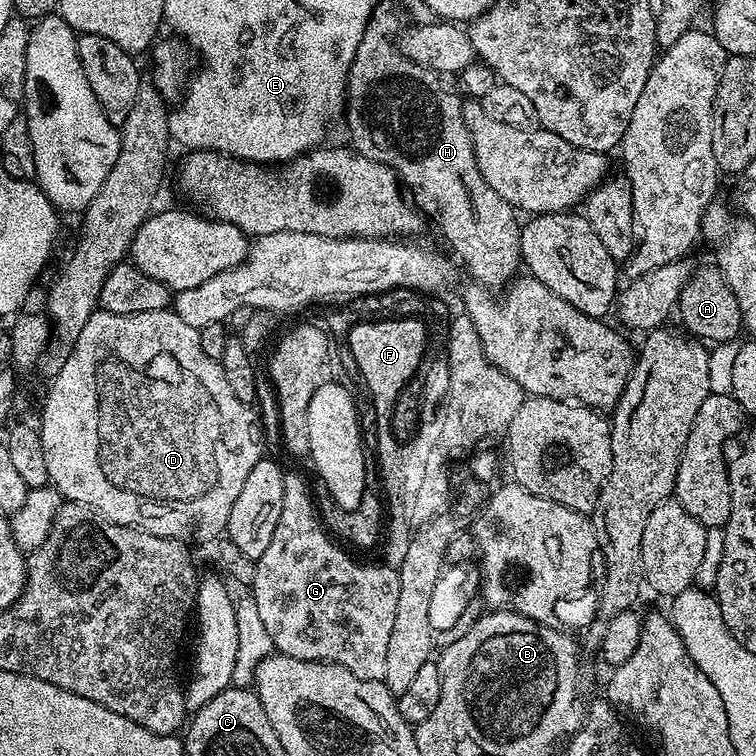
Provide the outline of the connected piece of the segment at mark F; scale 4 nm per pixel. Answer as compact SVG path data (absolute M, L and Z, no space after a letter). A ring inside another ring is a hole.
M398 318L396 320L378 320L376 322L357 321L348 332L348 345L354 354L359 368L361 381L364 380L372 398L376 421L375 432L386 428L388 436L396 434L394 429L394 408L398 398L403 395L406 384L417 370L424 350L428 347L428 337L421 319ZM394 382L394 388L388 384Z

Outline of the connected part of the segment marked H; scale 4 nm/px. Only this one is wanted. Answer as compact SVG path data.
M377 10L373 12L366 30L362 34L362 42L358 42L358 50L354 54L354 62L348 71L348 94L346 97L346 121L348 120L348 132L352 135L350 140L351 147L360 152L366 158L370 158L374 162L382 162L387 168L393 168L400 183L405 189L410 188L416 200L415 205L426 214L432 212L436 208L436 224L440 227L442 235L448 239L448 244L464 259L466 267L472 271L471 279L484 285L489 290L507 289L512 283L514 277L521 271L522 261L520 258L520 230L521 221L516 221L518 212L513 205L506 202L506 198L498 198L498 194L494 194L494 190L490 190L490 182L486 182L486 178L482 178L482 170L478 170L478 162L474 158L474 142L470 130L466 130L466 122L464 121L464 106L461 97L456 97L453 89L447 89L443 83L439 81L437 73L431 72L426 66L418 66L418 62L412 62L410 58L406 58L398 47L394 37L401 31L402 23L392 12L383 12Z

